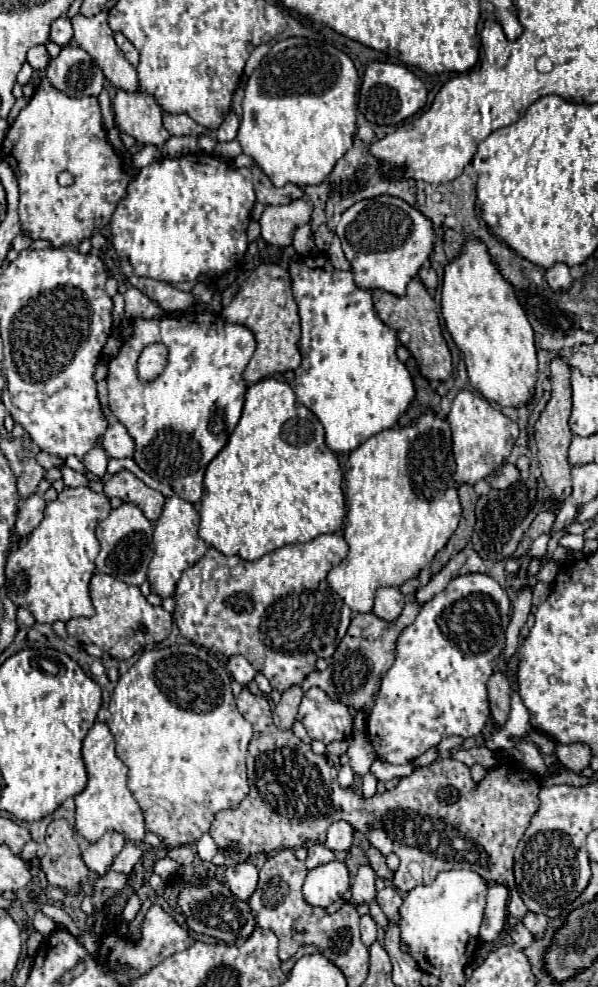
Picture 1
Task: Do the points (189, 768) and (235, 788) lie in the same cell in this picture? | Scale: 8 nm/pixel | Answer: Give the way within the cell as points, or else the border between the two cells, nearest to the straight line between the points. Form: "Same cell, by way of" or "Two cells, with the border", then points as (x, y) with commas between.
Same cell, by way of (215, 785)

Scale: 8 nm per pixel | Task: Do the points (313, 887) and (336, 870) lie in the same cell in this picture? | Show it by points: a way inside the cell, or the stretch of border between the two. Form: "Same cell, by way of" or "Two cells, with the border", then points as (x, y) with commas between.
Same cell, by way of (323, 879)

